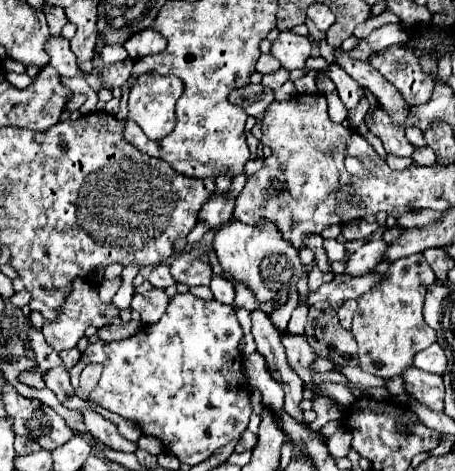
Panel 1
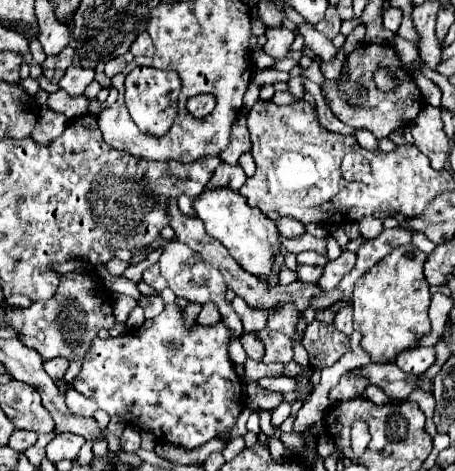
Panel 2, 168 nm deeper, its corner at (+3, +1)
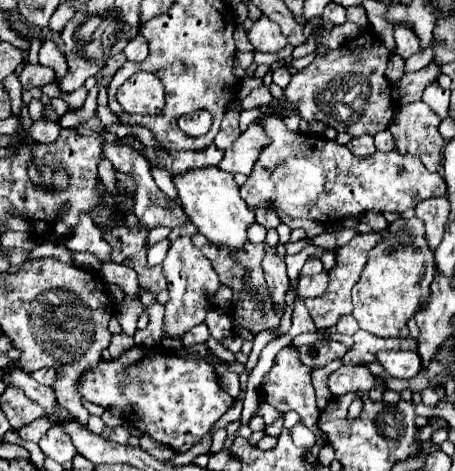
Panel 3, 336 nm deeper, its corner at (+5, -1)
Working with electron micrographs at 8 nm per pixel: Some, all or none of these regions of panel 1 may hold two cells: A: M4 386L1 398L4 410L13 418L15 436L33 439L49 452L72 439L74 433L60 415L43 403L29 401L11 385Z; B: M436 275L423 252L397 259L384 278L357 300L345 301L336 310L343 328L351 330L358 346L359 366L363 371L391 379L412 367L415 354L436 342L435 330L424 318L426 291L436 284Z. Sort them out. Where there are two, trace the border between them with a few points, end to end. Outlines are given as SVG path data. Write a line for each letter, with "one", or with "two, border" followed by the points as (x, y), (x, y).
A: one
B: two, border (356, 300), (357, 305), (353, 313), (350, 329)

